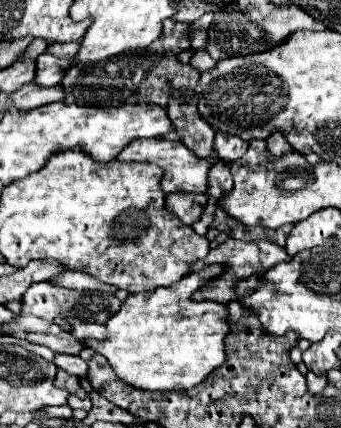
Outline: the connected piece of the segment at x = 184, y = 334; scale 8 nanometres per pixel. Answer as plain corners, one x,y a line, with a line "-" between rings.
209,265
199,273
189,273
181,281
177,281
171,287
157,287
153,291
141,291
141,293
129,293
127,299
121,303
119,311
107,319
107,323
85,323
77,317
69,317
67,323
71,325
71,333
85,341
85,347
93,349
95,353
101,353
117,377
121,377
127,385
135,389
145,391
179,391
179,389
191,389
199,385
215,367
223,365
225,361
225,349
223,349
223,337
229,333
227,325
227,309
221,303
193,303
191,295
209,279
221,275
221,269
217,265

